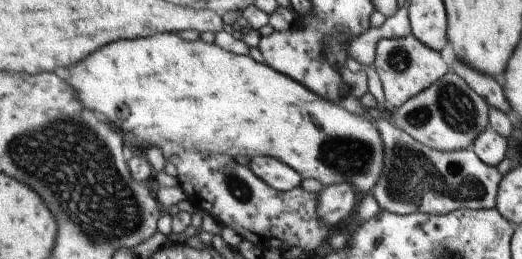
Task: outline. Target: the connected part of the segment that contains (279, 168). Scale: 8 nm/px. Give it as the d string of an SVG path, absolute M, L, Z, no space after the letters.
M255 157L250 168L260 179L278 191L296 189L303 181L303 177L296 170L273 157Z

